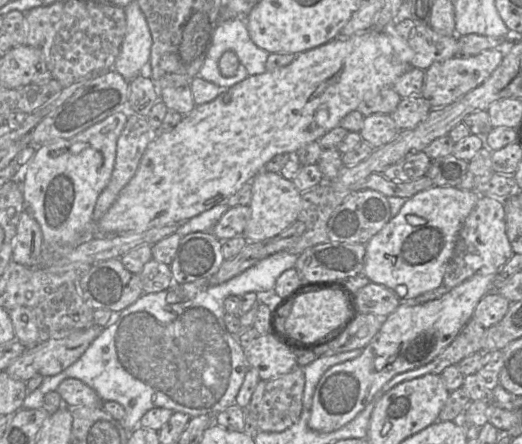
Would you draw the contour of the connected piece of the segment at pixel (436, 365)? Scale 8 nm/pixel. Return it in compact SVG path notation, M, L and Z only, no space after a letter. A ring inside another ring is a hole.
M471 318L455 339L430 363L414 370L398 374L387 382L375 395L376 402L387 391L402 382L419 378L426 374L440 375L446 367L457 365L457 363L469 355L483 353L485 330L485 328Z

